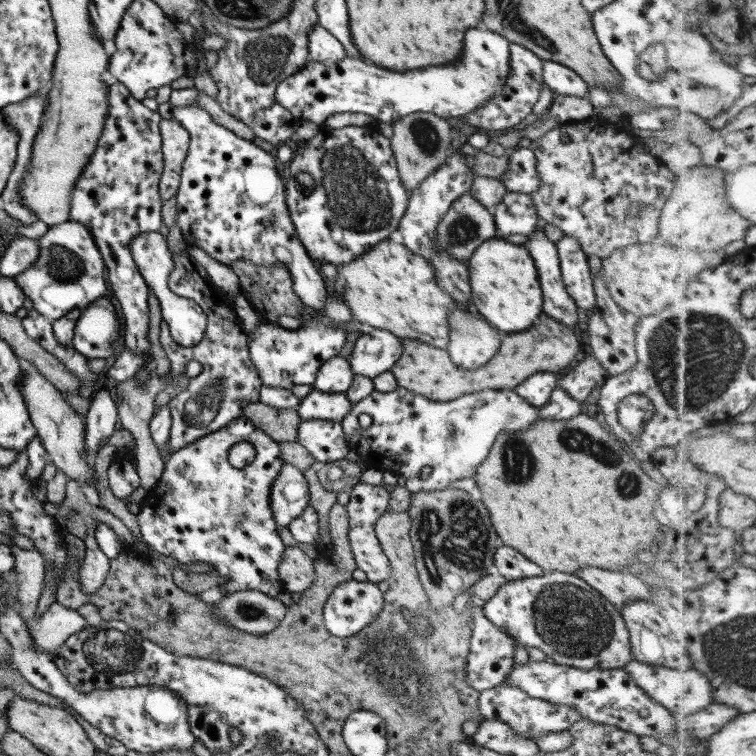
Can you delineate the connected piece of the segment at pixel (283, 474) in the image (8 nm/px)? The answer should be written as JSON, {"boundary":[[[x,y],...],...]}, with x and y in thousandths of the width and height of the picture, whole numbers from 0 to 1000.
{"boundary":[[[376,614],[360,635],[356,652],[357,673],[366,698],[382,696],[407,668],[407,659],[406,639],[398,623]]]}

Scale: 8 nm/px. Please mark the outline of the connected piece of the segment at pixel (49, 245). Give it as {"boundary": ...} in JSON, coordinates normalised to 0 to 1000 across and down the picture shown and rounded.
{"boundary":[[[90,290],[65,300],[48,316],[48,321],[52,328],[46,347],[37,356],[16,365],[16,369],[54,418],[71,425],[95,407],[112,409],[128,394],[143,389],[140,351],[112,298]]]}

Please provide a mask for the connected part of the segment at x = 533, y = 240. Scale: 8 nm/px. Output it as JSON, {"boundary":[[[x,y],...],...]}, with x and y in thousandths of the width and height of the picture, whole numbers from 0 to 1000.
{"boundary":[[[716,303],[696,312],[692,327],[708,351],[717,392],[717,413],[726,421],[758,434],[763,425],[763,406],[747,386],[734,321],[728,320]]]}

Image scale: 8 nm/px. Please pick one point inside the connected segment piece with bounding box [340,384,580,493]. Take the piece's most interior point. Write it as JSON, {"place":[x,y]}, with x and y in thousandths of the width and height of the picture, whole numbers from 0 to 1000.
{"place":[532,570]}

